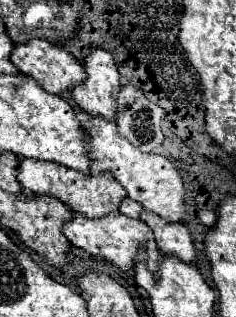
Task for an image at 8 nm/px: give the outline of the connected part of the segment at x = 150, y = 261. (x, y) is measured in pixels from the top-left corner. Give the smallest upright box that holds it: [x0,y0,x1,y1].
[62,211,162,279]

